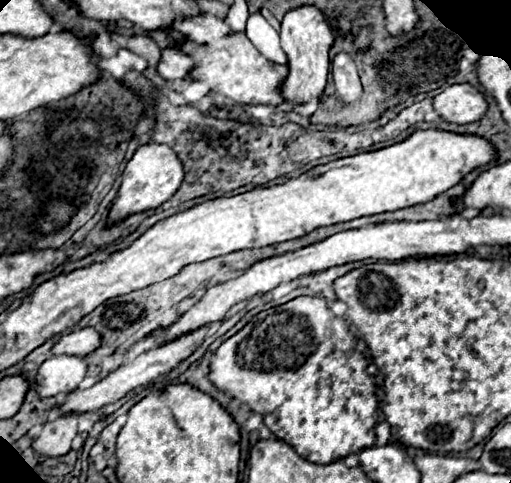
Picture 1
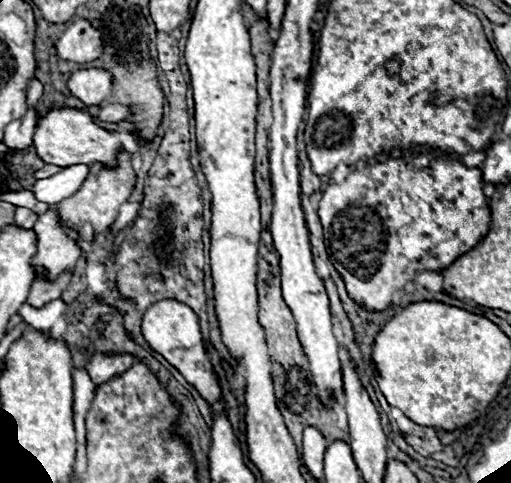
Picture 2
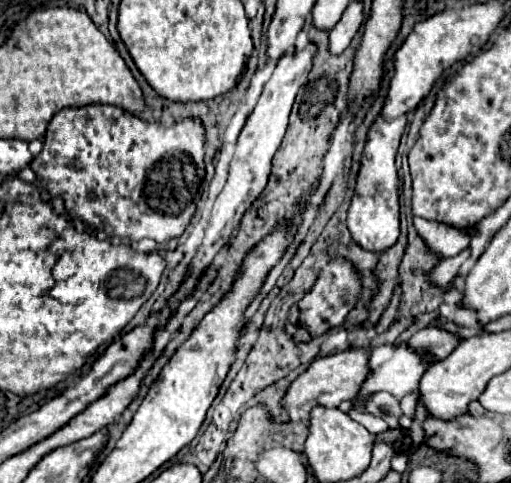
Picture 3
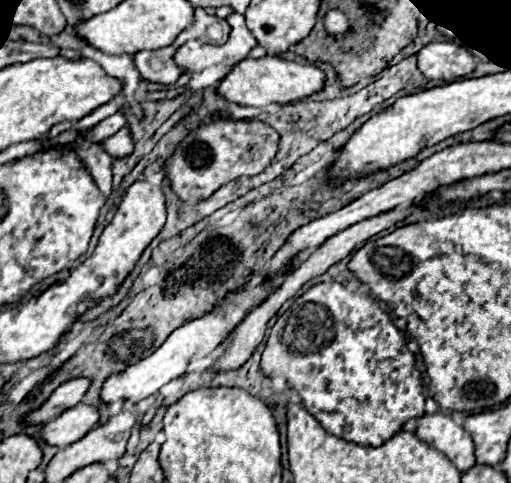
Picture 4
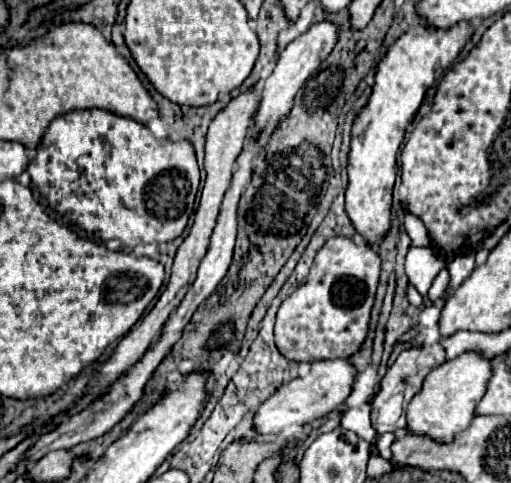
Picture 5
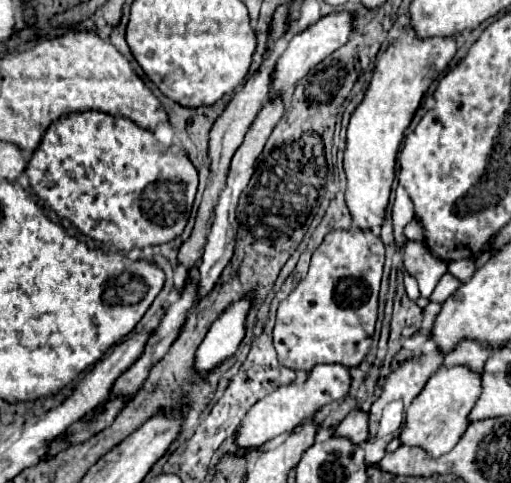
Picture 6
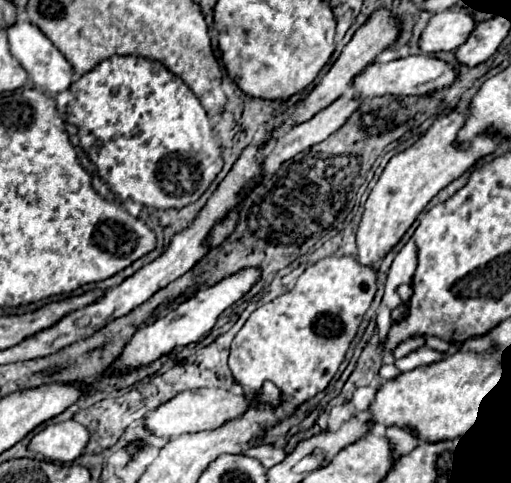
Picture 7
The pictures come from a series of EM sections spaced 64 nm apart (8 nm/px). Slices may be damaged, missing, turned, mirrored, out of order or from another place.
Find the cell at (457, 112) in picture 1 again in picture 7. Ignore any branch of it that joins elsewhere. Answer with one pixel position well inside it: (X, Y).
(64, 443)

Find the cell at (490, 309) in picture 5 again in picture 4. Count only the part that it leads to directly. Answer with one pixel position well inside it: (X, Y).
(22, 101)

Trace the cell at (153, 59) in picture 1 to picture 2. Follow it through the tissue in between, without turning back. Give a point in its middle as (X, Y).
(41, 291)

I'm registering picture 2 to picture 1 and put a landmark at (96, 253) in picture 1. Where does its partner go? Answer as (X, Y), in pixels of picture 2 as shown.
(230, 399)

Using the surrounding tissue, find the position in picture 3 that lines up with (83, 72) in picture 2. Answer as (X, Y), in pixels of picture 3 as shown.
(288, 481)

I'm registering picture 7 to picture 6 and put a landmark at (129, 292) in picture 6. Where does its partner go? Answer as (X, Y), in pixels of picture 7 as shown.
(119, 240)

